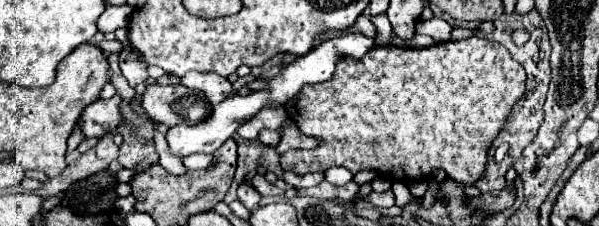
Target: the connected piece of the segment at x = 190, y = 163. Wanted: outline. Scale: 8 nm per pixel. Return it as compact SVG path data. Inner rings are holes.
M197 153L197 155L185 157L185 159L183 159L183 165L185 165L189 171L193 171L193 169L207 169L207 167L211 165L211 159L213 159L213 155L201 155L201 153Z

